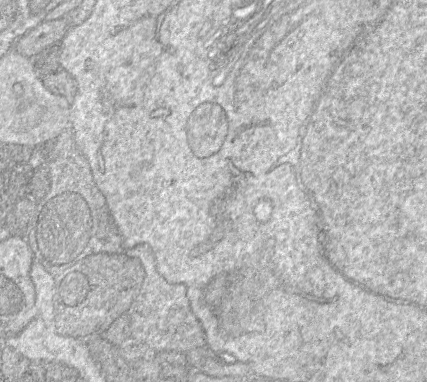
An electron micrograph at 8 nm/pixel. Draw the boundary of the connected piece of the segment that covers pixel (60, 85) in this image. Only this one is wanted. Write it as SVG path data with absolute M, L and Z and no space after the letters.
M60 43L45 48L33 58L34 69L43 85L52 93L72 102L78 85L74 77L60 64Z

